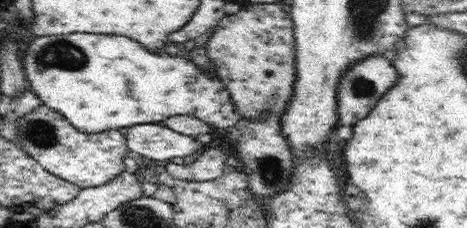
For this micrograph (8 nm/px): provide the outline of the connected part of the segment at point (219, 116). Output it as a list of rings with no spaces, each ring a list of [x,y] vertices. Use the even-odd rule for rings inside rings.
[[[75,32],[67,36],[39,36],[29,44],[22,65],[28,88],[43,106],[56,110],[75,127],[77,132],[91,134],[111,129],[126,131],[134,124],[158,123],[175,115],[195,115],[209,126],[235,127],[241,119],[231,100],[231,93],[223,87],[219,77],[199,70],[191,59],[181,56],[159,56],[147,52],[139,42],[127,36],[87,34]]]

